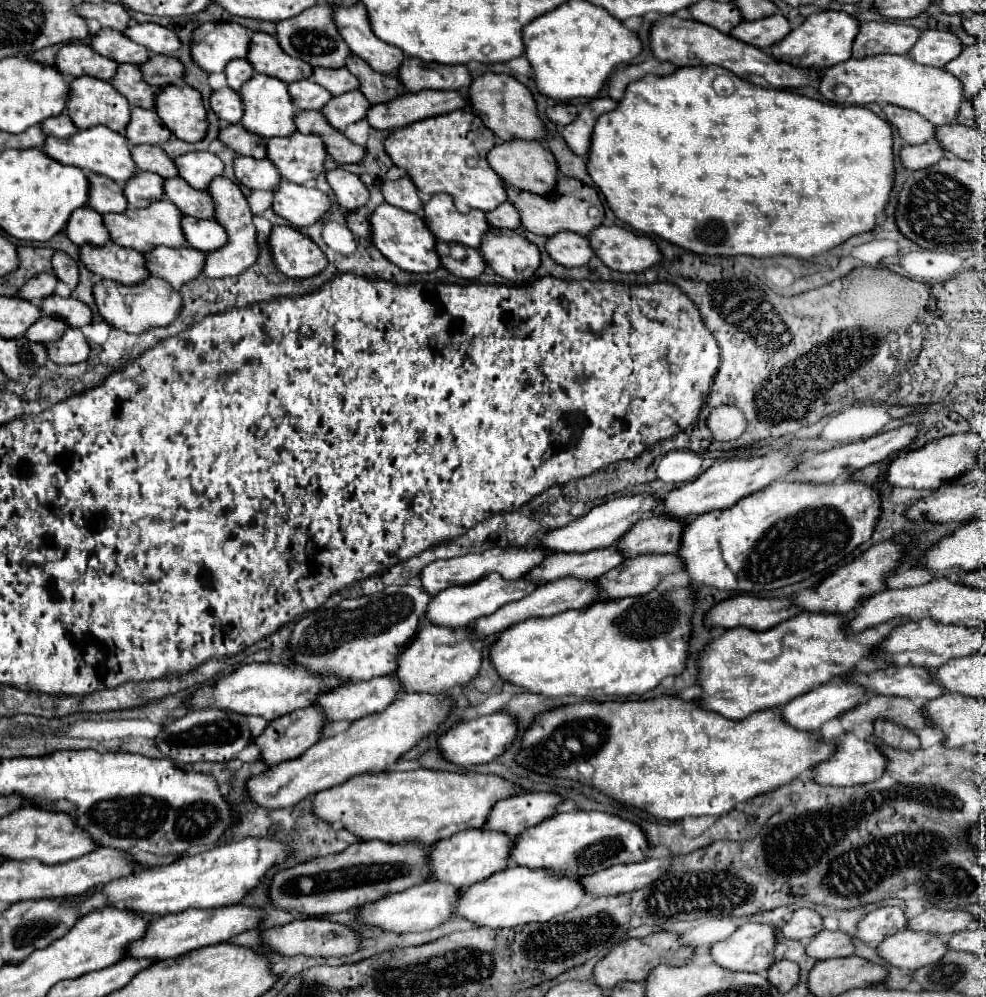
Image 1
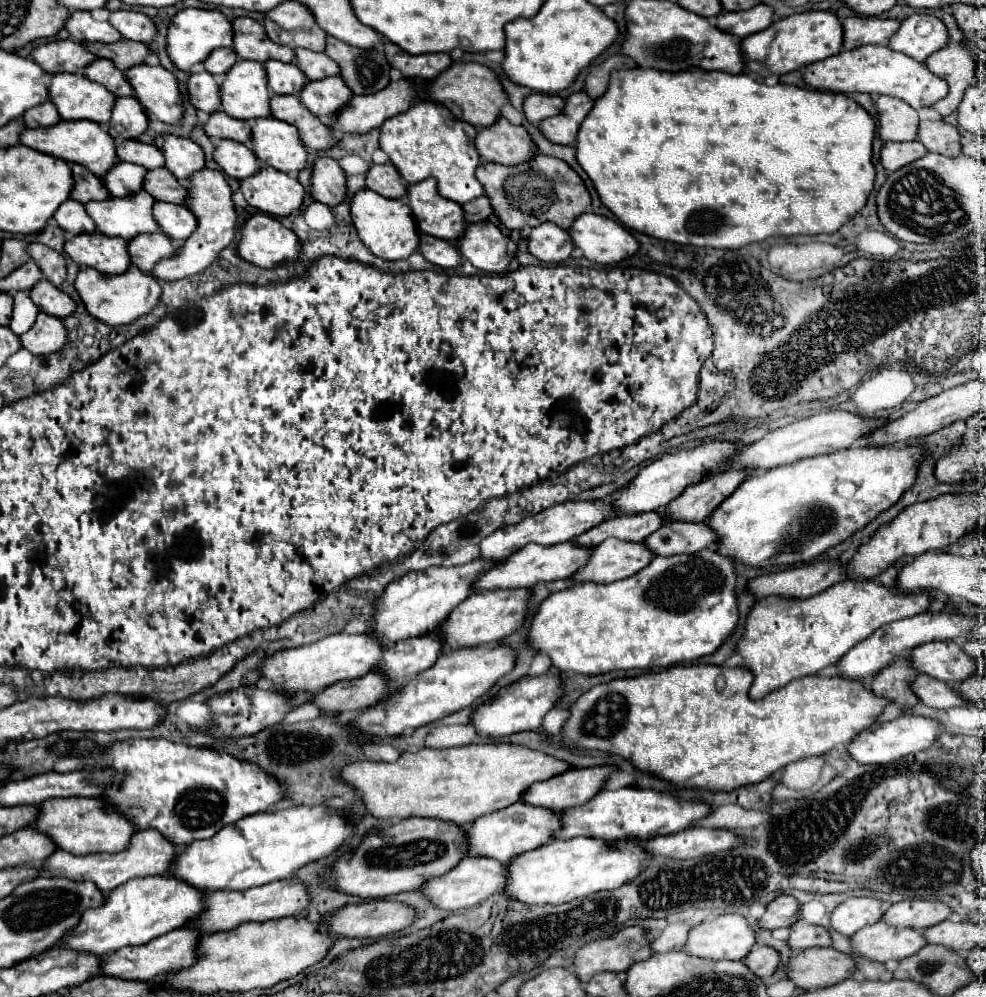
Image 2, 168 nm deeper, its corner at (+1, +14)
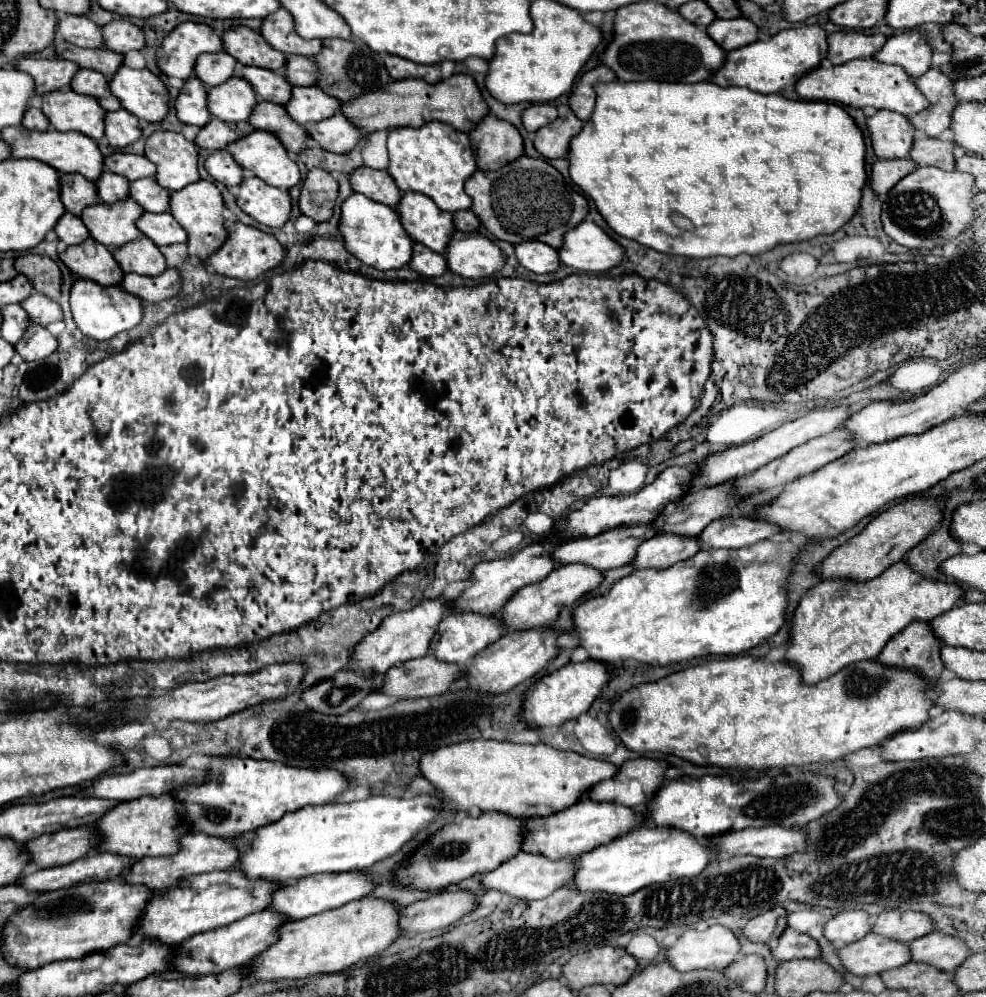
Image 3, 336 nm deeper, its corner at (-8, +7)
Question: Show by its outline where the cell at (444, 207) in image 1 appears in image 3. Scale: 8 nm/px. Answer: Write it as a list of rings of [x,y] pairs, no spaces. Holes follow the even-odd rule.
[[[411,191],[403,193],[397,211],[411,239],[425,243],[429,249],[437,253],[447,251],[447,243],[455,233],[455,223],[451,213],[441,211],[437,203],[431,201],[427,195]]]

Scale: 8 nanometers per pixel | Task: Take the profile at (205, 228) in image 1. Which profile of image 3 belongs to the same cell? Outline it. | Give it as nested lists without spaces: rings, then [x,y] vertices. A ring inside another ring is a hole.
[[[145,213],[139,219],[137,227],[145,237],[149,237],[159,247],[173,243],[187,243],[187,231],[169,213]]]

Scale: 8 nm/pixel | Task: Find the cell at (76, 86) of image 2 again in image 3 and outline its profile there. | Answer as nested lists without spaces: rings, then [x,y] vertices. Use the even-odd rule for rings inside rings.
[[[59,89],[43,95],[43,113],[59,131],[79,131],[91,139],[101,139],[105,133],[105,109],[91,95]]]

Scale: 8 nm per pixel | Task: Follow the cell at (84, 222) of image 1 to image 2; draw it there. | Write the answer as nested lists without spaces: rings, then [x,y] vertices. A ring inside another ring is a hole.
[[[66,200],[60,204],[60,208],[54,214],[54,220],[58,222],[58,226],[68,232],[68,234],[92,234],[96,230],[94,220],[86,214],[84,204],[76,202],[76,200]]]

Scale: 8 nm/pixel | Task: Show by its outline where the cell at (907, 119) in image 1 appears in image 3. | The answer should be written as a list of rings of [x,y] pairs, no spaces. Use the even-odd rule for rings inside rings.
[[[877,111],[867,121],[873,149],[881,159],[903,159],[909,155],[915,139],[911,121],[895,111]]]

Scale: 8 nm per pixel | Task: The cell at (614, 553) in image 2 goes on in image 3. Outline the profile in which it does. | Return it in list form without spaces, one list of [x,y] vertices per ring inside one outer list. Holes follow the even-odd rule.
[[[655,535],[637,547],[631,561],[635,571],[641,569],[667,569],[677,561],[689,559],[699,551],[695,537],[675,537],[675,535]]]

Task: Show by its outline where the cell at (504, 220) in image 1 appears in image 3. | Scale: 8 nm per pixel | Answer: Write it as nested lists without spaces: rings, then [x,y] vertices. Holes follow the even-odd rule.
[[[471,209],[453,213],[453,219],[455,219],[457,231],[467,231],[467,233],[471,233],[471,231],[479,231],[479,229],[481,229],[481,221],[479,221],[479,217],[477,217]]]

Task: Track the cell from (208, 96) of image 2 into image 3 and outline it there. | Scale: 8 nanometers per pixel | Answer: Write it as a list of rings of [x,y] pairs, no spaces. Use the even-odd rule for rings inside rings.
[[[189,77],[181,95],[175,101],[177,117],[185,125],[207,125],[211,121],[211,113],[207,109],[207,87],[197,77]]]

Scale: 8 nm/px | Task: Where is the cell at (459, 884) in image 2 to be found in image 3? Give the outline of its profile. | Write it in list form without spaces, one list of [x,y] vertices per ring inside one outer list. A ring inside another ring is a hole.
[[[517,853],[515,857],[503,861],[497,869],[483,873],[481,877],[481,885],[487,891],[501,891],[507,893],[511,897],[517,899],[541,899],[551,895],[553,891],[557,891],[561,885],[567,883],[567,879],[571,879],[571,871],[575,871],[575,867],[571,867],[573,859],[561,859],[561,861],[551,861],[545,859],[541,855],[531,855],[531,853]]]

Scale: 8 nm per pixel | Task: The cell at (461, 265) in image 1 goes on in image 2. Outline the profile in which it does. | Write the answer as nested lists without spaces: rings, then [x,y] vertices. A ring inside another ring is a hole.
[[[420,234],[420,244],[418,252],[434,266],[440,268],[456,268],[462,262],[462,256],[458,254],[458,248],[454,242],[448,240],[436,240],[434,236]]]

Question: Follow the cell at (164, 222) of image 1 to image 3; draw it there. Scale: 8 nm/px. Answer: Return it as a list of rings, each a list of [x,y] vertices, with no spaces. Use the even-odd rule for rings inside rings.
[[[129,197],[113,205],[105,203],[91,205],[83,211],[81,219],[95,241],[115,251],[117,247],[123,247],[131,239],[139,239],[143,235],[135,225],[143,213],[145,213],[143,207],[139,207],[139,203],[135,203],[135,199]],[[115,239],[125,239],[125,241],[115,241]]]

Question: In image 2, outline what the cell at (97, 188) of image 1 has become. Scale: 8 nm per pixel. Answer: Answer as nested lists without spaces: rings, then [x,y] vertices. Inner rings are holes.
[[[72,164],[72,178],[74,178],[74,188],[70,192],[72,200],[78,200],[82,204],[90,202],[90,200],[106,200],[108,192],[102,186],[102,180],[98,176],[94,176],[90,170],[82,168],[80,164]]]

